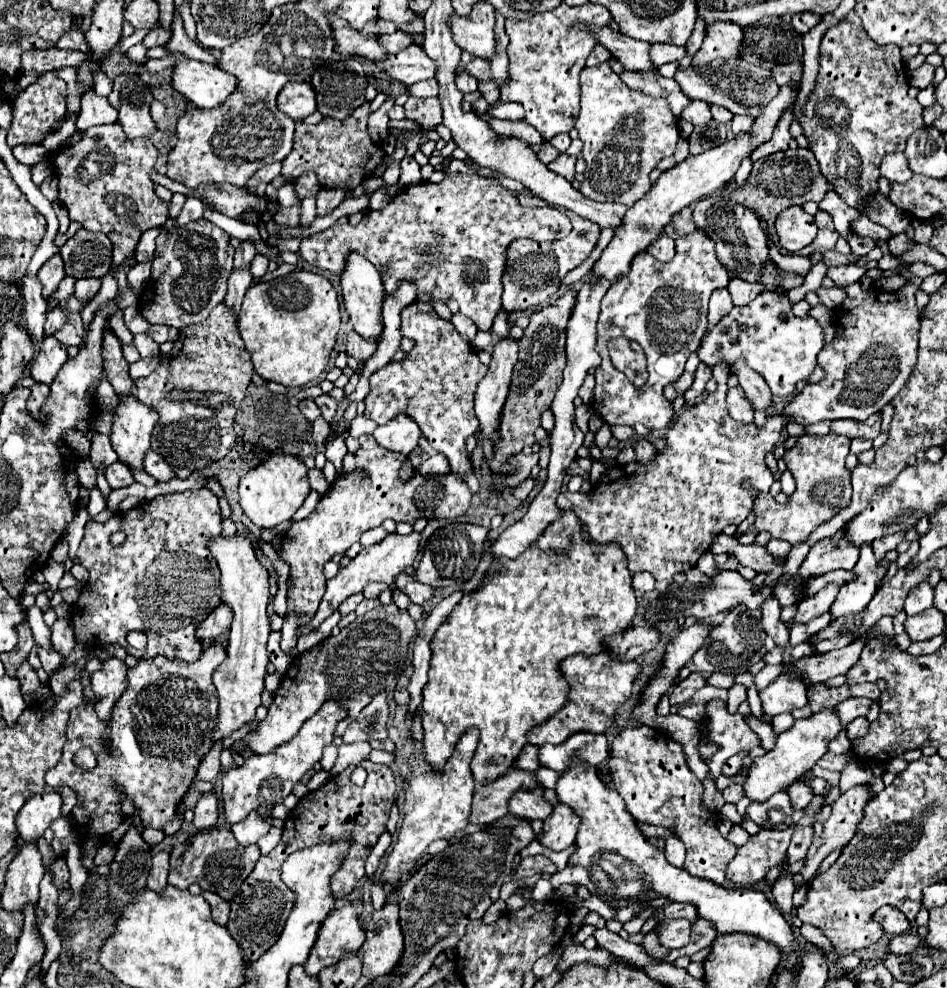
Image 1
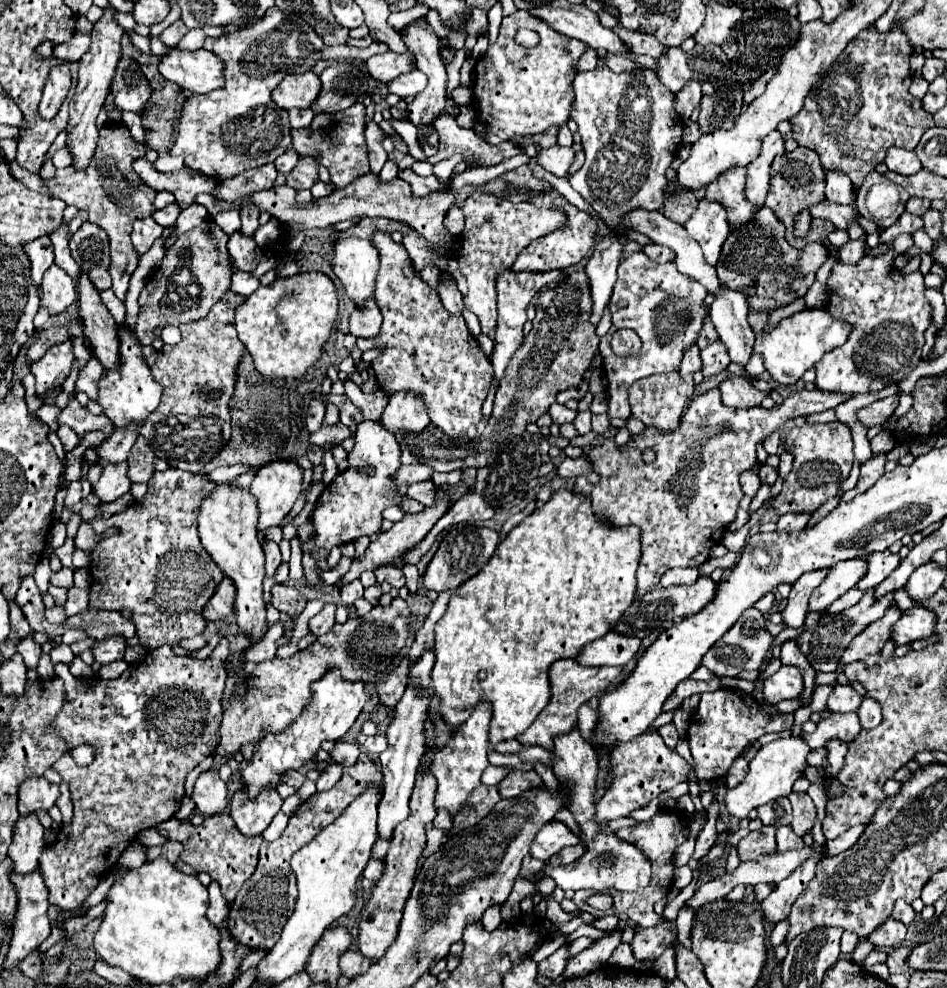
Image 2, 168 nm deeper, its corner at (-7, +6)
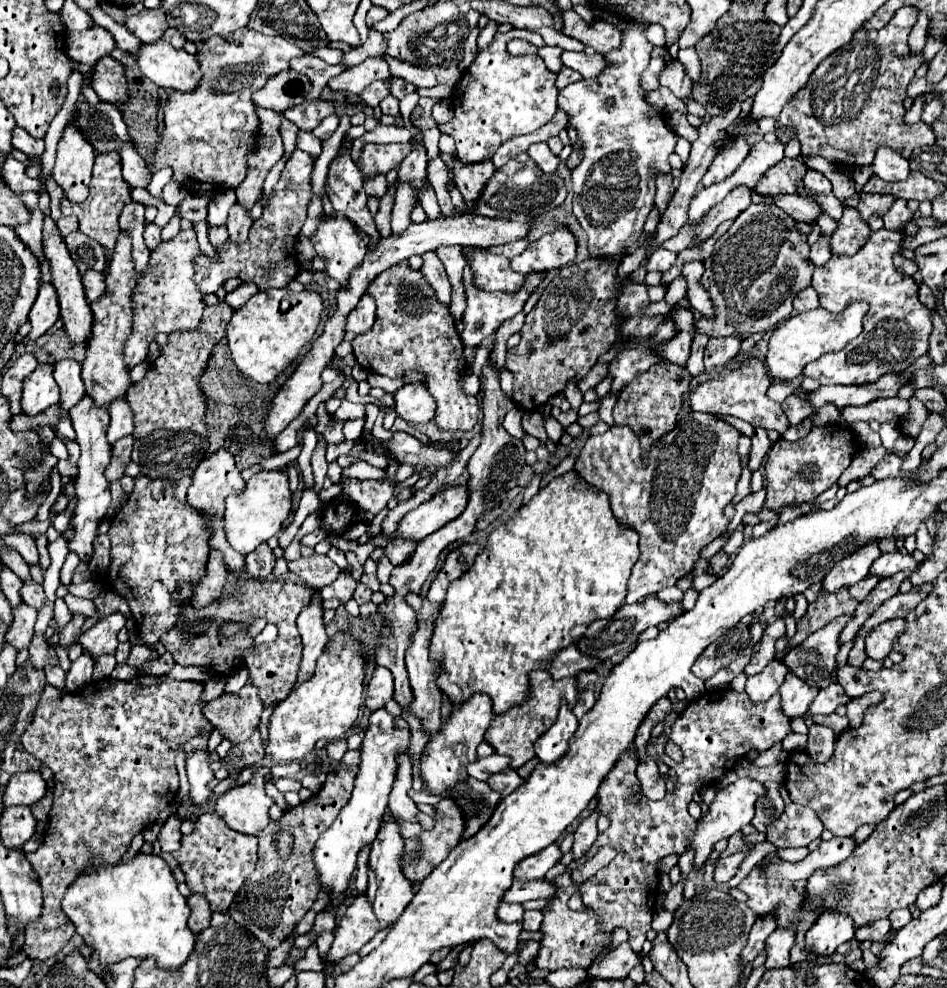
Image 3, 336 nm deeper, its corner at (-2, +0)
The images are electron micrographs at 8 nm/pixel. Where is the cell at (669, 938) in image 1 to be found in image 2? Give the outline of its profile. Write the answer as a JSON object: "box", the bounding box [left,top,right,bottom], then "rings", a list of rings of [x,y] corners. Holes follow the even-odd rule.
{"box":[630,922,676,960],"rings":[[[662,922],[654,930],[636,924],[630,948],[636,960],[656,960],[666,948],[670,948],[670,942],[674,942],[676,936],[676,928],[670,930],[666,922]]]}

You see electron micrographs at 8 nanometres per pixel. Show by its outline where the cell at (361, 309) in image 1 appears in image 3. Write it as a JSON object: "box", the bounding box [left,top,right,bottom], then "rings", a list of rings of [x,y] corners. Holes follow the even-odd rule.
{"box":[311,212,367,286],"rings":[[[339,212],[325,216],[317,234],[311,236],[317,256],[325,262],[325,272],[341,286],[349,284],[349,276],[361,266],[367,246],[357,228]]]}

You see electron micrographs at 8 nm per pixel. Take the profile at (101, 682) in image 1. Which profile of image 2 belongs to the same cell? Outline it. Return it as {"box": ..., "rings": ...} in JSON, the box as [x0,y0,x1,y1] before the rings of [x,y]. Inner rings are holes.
{"box":[92,636,126,664],"rings":[[[110,636],[92,646],[92,654],[94,654],[96,662],[100,662],[100,664],[110,664],[114,660],[124,658],[124,650],[126,650],[124,636]]]}

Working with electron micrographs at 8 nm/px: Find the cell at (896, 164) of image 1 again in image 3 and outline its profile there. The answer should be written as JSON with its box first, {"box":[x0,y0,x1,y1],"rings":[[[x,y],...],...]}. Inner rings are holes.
{"box":[871,148,909,182],"rings":[[[879,148],[877,156],[871,164],[873,172],[887,180],[887,182],[901,182],[909,178],[909,160],[905,160],[899,152],[891,150],[891,148]]]}

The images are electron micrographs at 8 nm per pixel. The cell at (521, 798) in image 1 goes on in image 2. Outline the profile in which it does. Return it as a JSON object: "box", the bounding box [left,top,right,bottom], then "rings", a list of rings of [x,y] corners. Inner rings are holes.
{"box":[498,770,542,798],"rings":[[[530,770],[530,772],[508,772],[508,776],[498,784],[498,792],[502,798],[514,798],[534,786],[542,786],[542,778]]]}

